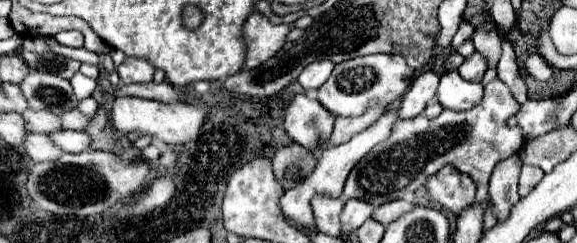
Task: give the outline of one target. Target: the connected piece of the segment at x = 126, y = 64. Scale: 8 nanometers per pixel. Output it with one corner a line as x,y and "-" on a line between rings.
125,59
119,67
117,67
117,73
121,77
121,83
129,85
129,83
149,83
153,81
153,65
145,59

